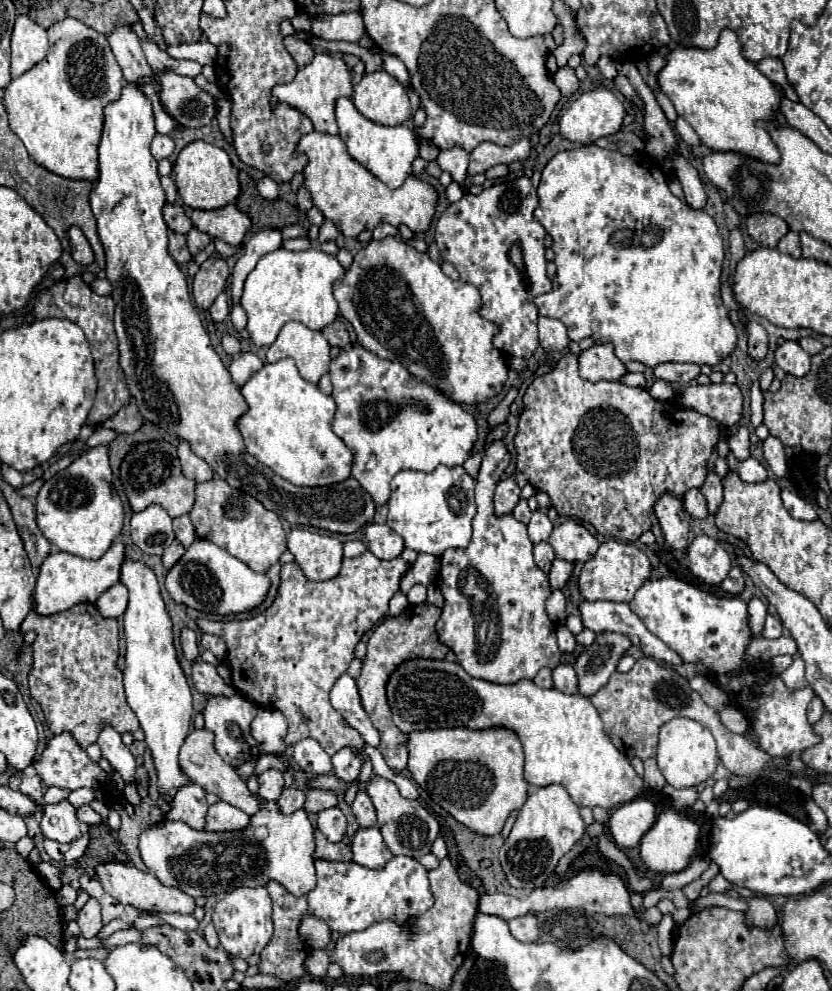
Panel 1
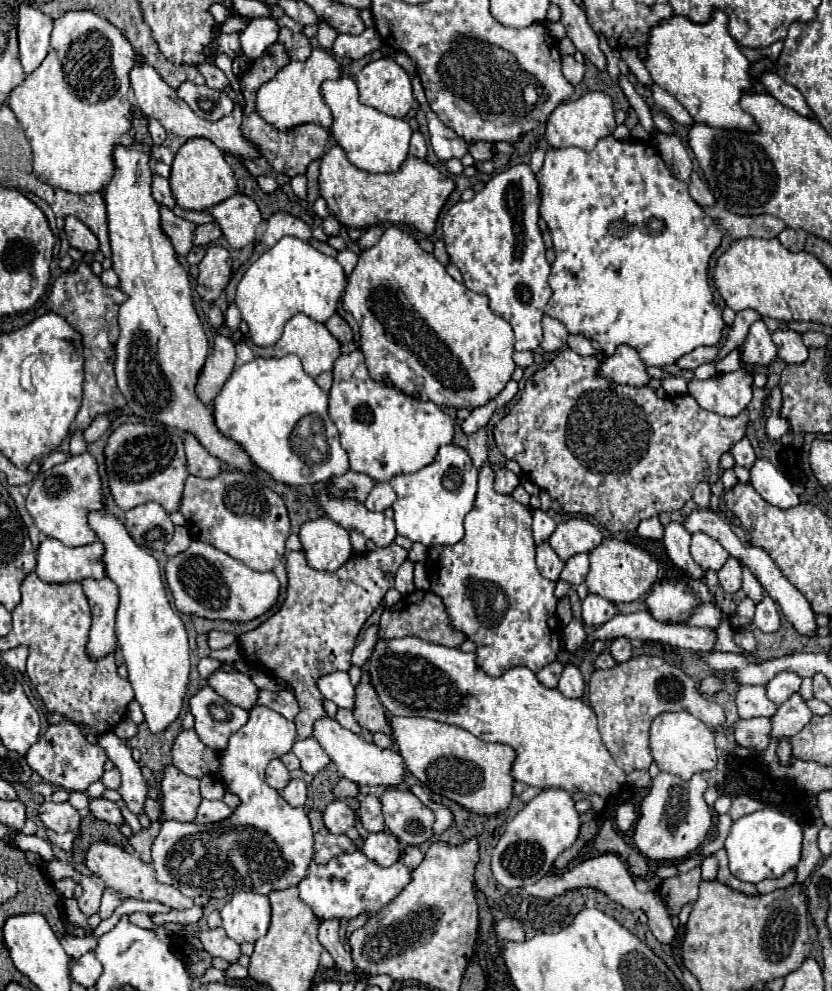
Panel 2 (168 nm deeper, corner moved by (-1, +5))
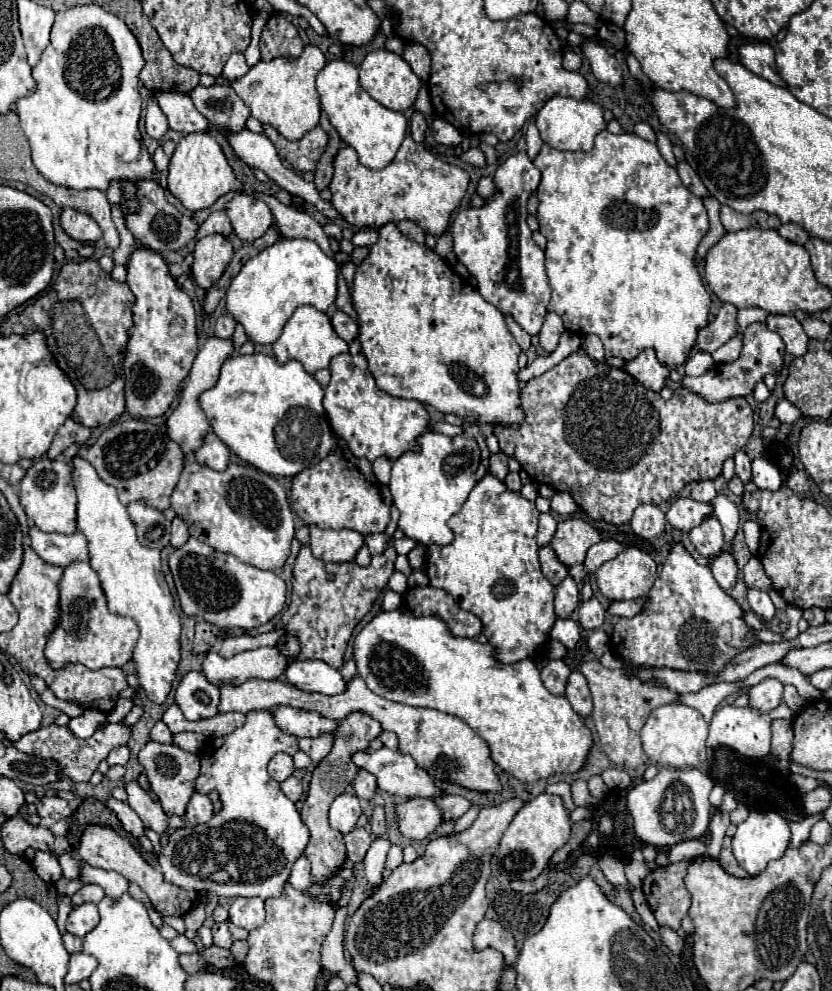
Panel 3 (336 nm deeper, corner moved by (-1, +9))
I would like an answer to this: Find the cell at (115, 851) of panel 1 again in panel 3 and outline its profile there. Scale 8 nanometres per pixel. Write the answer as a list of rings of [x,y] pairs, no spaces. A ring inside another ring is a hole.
[[[84,799],[80,803],[80,807],[74,811],[74,815],[70,817],[70,829],[68,829],[68,841],[72,845],[72,849],[76,849],[80,845],[80,837],[84,833],[86,827],[90,825],[104,825],[104,827],[112,827],[116,833],[120,833],[122,837],[126,837],[128,833],[120,827],[118,817],[98,799]]]

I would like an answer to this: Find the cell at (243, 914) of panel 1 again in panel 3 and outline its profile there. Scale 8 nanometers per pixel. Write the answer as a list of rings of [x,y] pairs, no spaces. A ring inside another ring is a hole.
[[[238,897],[230,905],[230,921],[246,931],[252,931],[264,923],[264,901],[260,897]]]

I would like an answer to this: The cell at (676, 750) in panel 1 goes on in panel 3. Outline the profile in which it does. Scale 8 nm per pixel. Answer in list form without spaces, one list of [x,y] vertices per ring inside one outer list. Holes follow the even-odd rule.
[[[668,703],[658,709],[654,709],[646,721],[646,725],[640,731],[644,751],[650,759],[650,763],[658,763],[664,767],[684,769],[684,767],[696,767],[706,761],[706,737],[708,737],[708,723],[704,717],[682,703]]]

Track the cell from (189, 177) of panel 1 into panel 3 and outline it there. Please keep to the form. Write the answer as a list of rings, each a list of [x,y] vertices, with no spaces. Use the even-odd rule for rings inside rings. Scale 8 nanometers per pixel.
[[[190,133],[178,143],[168,167],[168,189],[188,211],[196,213],[212,207],[216,199],[234,189],[234,183],[236,177],[232,167],[228,165],[220,145],[208,133]]]

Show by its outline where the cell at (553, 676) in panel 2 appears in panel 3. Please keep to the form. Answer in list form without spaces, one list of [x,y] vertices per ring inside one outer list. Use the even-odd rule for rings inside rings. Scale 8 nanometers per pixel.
[[[550,659],[550,661],[542,667],[540,677],[542,677],[544,687],[546,687],[550,693],[554,693],[554,695],[564,695],[568,673],[570,673],[570,667],[568,667],[562,659]]]

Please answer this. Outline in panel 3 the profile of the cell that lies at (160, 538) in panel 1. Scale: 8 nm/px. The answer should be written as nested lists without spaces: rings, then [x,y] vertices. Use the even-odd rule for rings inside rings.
[[[130,503],[128,515],[136,527],[138,541],[144,547],[164,549],[170,543],[170,521],[162,511],[144,503]]]

